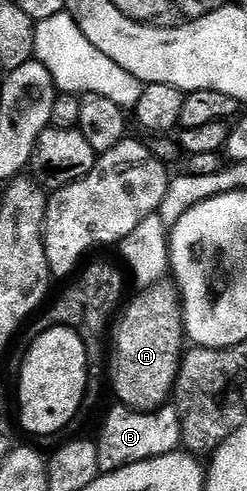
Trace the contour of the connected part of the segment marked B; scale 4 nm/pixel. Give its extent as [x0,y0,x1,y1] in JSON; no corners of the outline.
[95,406,181,473]

